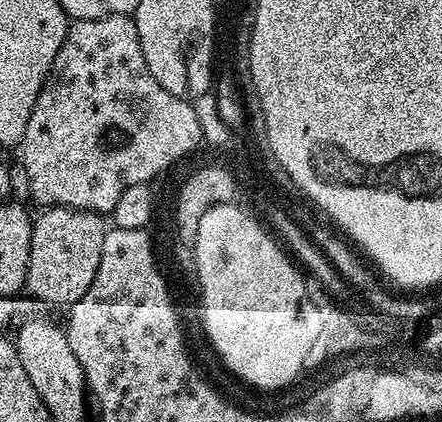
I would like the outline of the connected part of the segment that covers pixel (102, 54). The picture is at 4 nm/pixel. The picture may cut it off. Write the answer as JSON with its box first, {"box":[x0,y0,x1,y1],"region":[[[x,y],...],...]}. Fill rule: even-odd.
{"box":[22,16,201,215],"region":[[[131,16],[103,17],[97,21],[73,20],[68,26],[68,34],[54,59],[52,69],[48,72],[48,78],[44,80],[42,91],[34,103],[30,123],[26,123],[26,135],[22,142],[24,173],[28,176],[28,189],[40,207],[65,205],[68,209],[85,209],[91,213],[108,215],[111,214],[114,203],[118,203],[122,191],[126,191],[126,187],[155,182],[154,179],[159,173],[166,172],[175,161],[182,160],[196,144],[199,146],[201,141],[195,104],[178,95],[170,95],[170,91],[166,91],[166,87],[162,87],[162,83],[158,83],[158,79],[154,79],[154,75],[150,75],[150,67],[146,67],[146,59],[142,55],[138,27]]]}

